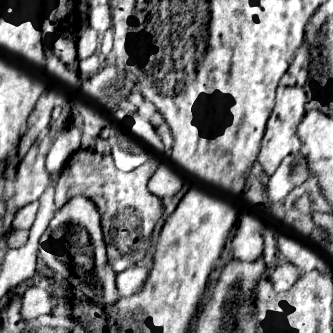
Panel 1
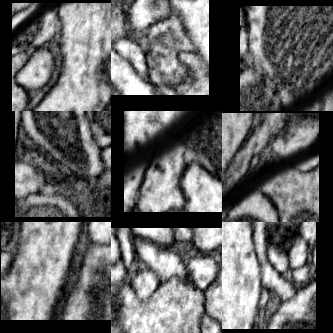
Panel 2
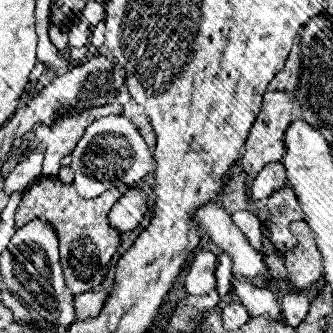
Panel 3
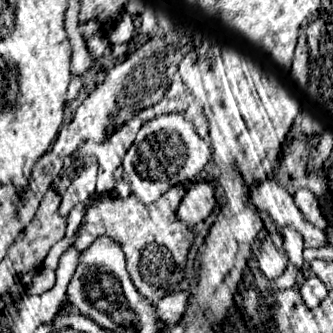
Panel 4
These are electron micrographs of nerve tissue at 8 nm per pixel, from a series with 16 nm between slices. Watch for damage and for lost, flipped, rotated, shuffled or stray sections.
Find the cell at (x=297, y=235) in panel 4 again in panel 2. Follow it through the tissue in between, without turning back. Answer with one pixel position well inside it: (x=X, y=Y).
(x=125, y=235)

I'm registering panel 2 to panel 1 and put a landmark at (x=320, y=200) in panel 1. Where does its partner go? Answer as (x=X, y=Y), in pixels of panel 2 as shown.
(x=186, y=39)

